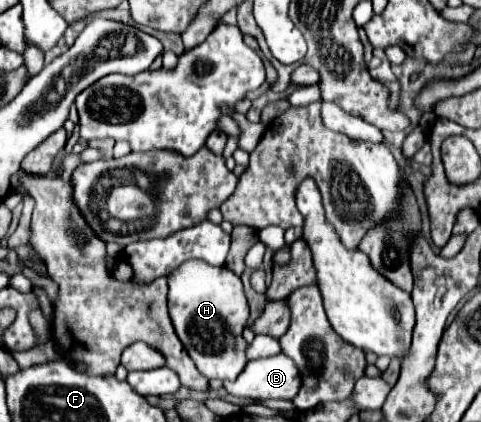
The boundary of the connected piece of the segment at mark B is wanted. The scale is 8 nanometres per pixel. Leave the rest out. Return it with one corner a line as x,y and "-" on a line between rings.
273,355
247,361
243,373
235,381
225,381
225,389
235,397
265,401
287,399
293,401
301,389
297,365
287,355

